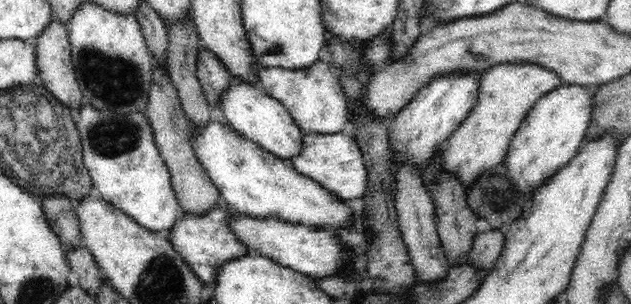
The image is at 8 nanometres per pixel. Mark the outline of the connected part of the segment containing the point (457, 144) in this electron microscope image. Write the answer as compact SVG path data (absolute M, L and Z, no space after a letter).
M501 63L488 68L479 80L479 97L459 128L447 139L443 150L443 171L455 175L466 190L484 172L501 164L511 139L535 102L561 85L562 78L538 64Z

